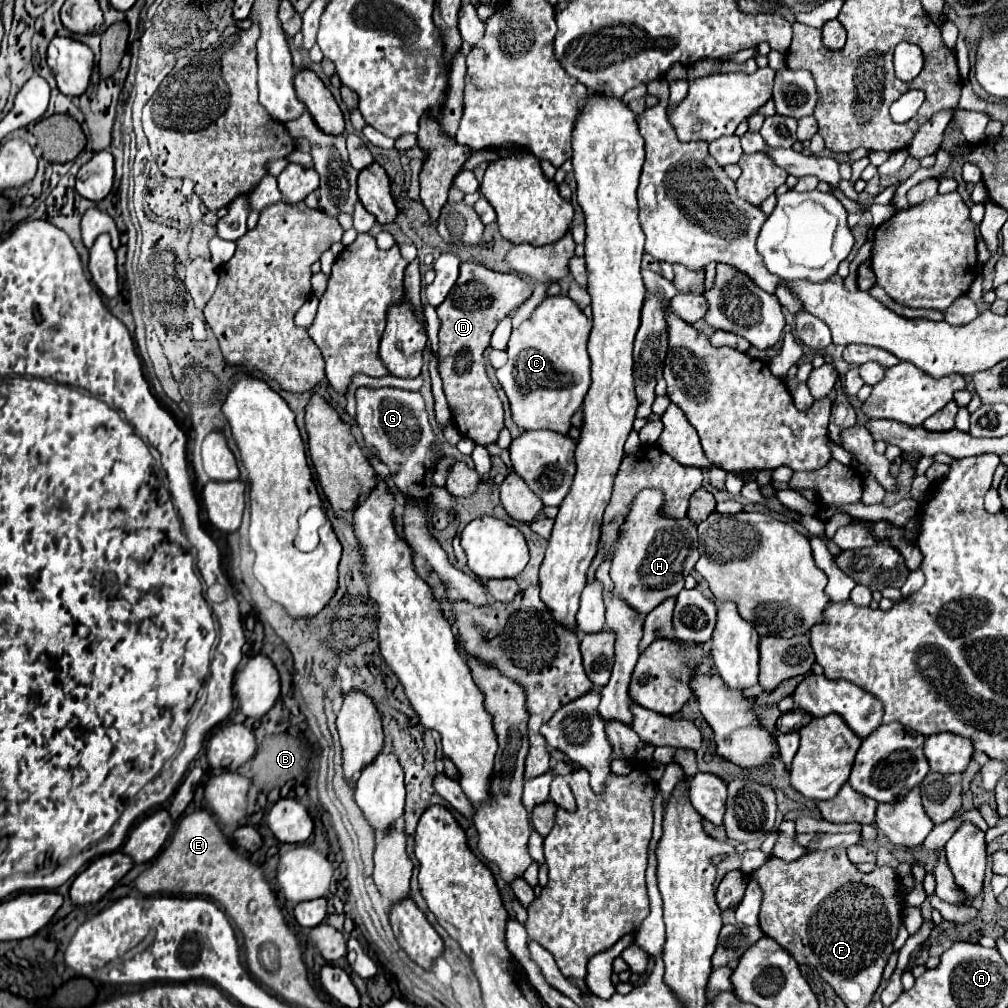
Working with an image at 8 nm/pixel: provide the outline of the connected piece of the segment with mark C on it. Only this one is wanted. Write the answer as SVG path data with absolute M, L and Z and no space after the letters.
M567 295L545 297L531 317L511 333L507 347L509 361L497 369L497 379L509 397L513 421L521 429L569 431L571 417L581 407L591 383L587 355L589 333L591 321Z

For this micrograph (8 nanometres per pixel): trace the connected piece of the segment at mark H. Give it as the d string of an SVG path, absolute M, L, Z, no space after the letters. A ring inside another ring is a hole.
M643 489L631 505L611 565L613 593L627 601L637 613L651 613L665 599L675 597L683 589L683 577L691 573L699 559L697 553L697 525L689 519L667 519L661 513L663 493L657 489Z

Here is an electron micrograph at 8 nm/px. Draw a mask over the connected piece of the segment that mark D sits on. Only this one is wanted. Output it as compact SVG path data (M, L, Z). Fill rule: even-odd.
M467 261L461 265L461 275L455 287L437 307L441 321L439 373L443 379L443 391L451 409L453 425L463 437L479 445L497 441L497 435L503 429L503 405L491 379L487 377L485 349L489 347L491 335L499 323L499 315L511 313L517 305L529 299L531 293L533 287L523 283L517 275L497 273Z

